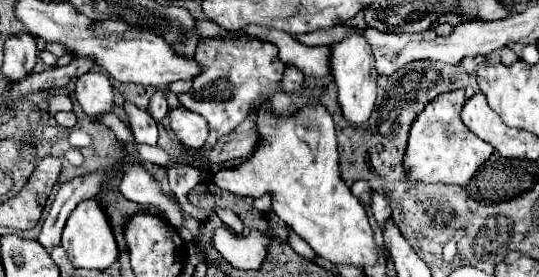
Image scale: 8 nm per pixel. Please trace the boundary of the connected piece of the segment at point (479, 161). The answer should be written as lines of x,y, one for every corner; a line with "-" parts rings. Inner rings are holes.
449,91
435,97
415,119
409,145
405,153
405,167
411,179
423,179
427,183
453,183
465,187
475,171
489,159
493,147
471,133
461,121
461,109
465,103
465,91

